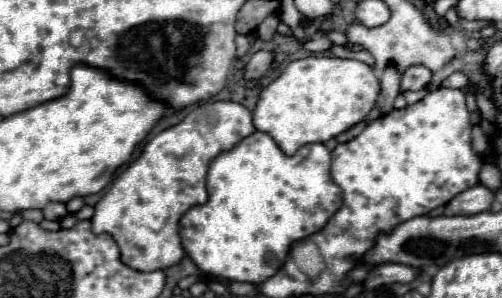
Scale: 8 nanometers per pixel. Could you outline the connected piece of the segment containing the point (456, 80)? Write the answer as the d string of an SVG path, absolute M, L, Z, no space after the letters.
M455 72L446 78L440 87L463 88L470 84L469 78L462 72Z

